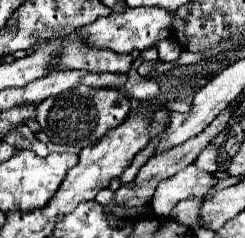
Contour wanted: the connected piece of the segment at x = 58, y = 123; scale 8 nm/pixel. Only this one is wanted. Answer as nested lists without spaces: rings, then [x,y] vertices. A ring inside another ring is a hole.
[[[79,85],[61,95],[45,99],[37,109],[37,121],[53,143],[75,145],[79,149],[97,143],[109,129],[119,125],[131,111],[131,99],[123,89],[93,89]]]

